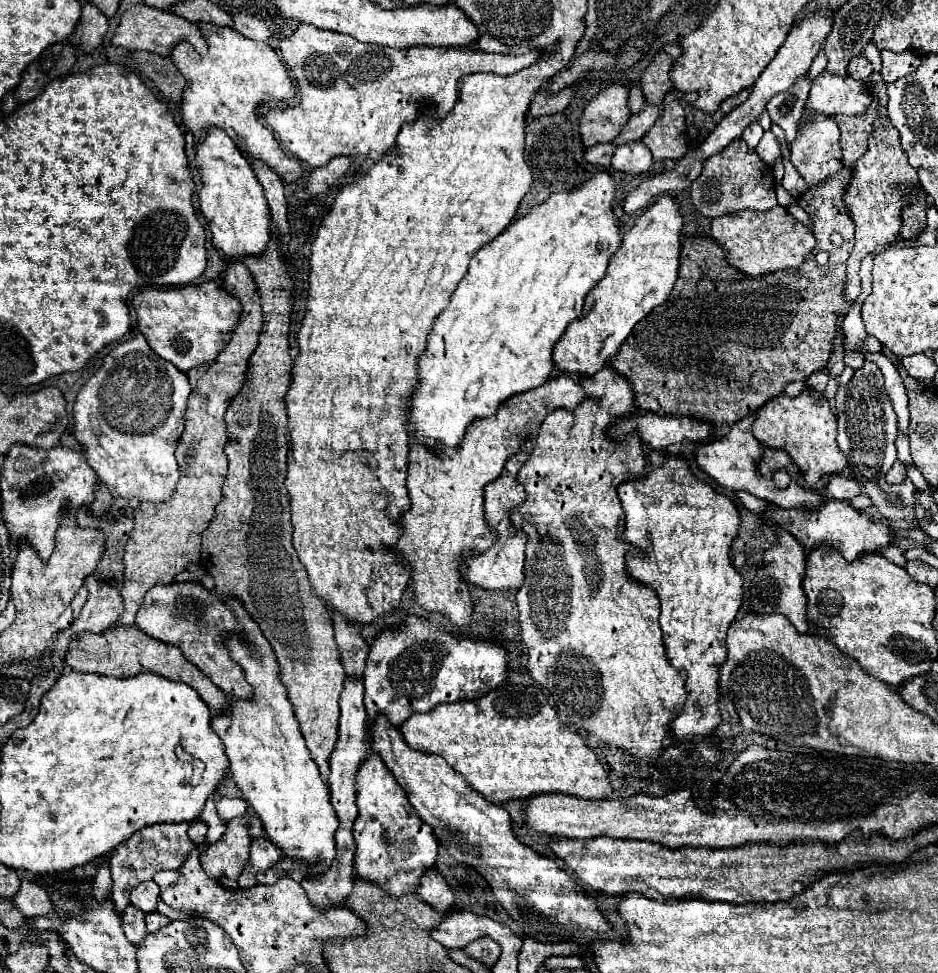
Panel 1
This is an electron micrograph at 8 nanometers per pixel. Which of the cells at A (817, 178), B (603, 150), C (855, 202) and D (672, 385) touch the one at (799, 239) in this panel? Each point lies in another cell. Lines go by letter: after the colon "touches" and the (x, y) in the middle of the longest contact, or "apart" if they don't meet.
A: apart
B: apart
C: apart
D: touches (767, 272)

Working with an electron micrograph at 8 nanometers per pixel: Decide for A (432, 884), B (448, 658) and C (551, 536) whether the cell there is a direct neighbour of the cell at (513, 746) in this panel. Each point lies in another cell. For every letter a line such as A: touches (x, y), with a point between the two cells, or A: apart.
A: apart
B: touches (446, 702)
C: touches (558, 713)

